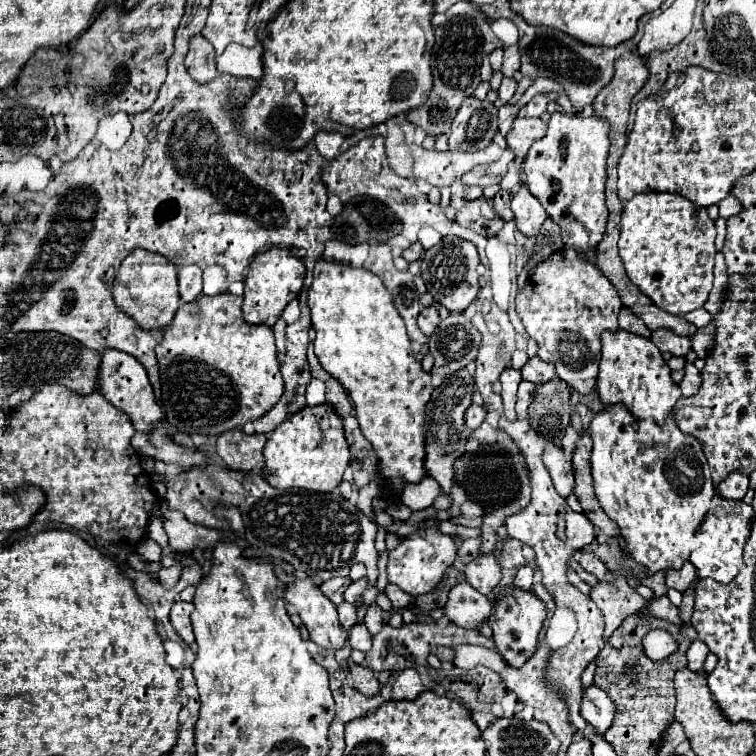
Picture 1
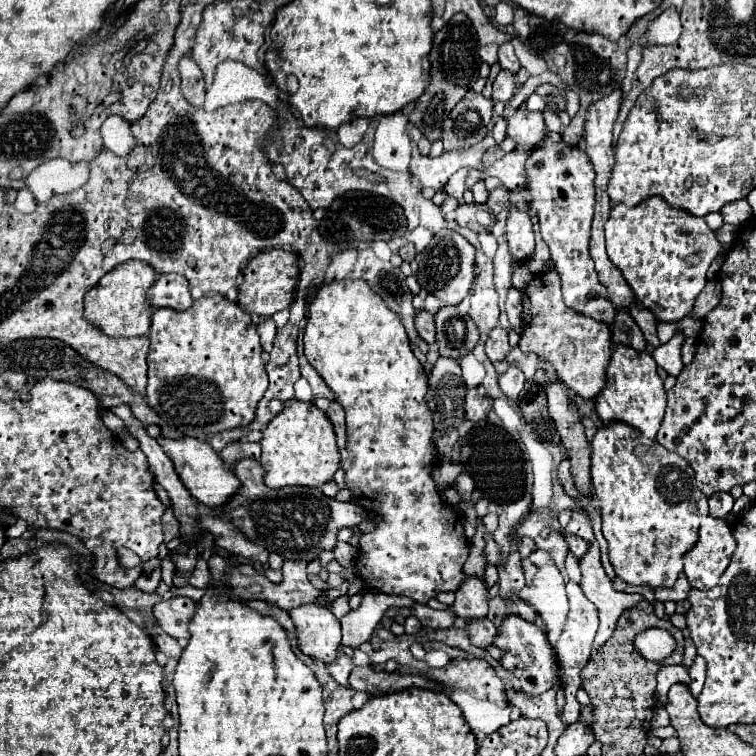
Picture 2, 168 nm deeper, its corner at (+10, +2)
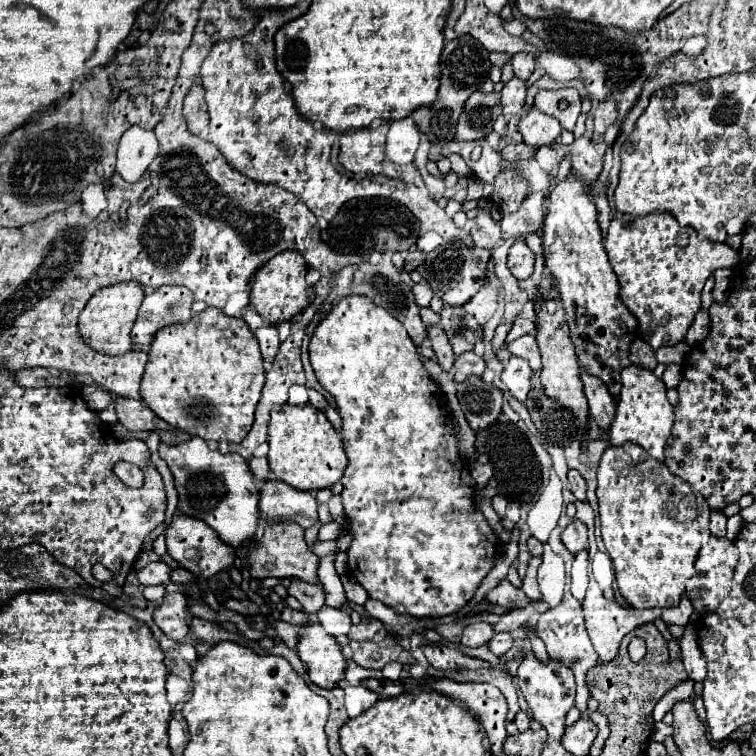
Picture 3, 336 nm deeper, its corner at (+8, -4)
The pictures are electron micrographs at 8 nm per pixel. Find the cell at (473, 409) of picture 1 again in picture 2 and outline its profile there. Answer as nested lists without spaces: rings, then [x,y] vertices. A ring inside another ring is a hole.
[[[471,389],[465,397],[465,419],[469,421],[481,421],[487,417],[487,413],[491,411],[493,407],[493,399],[483,395],[479,397],[477,395],[477,389]]]

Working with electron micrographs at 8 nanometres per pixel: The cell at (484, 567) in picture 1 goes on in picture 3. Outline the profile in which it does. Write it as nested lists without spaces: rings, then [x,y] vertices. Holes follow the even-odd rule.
[[[485,621],[475,623],[475,625],[467,625],[463,635],[461,635],[461,643],[467,647],[481,647],[487,645],[487,641],[493,637],[493,627]]]

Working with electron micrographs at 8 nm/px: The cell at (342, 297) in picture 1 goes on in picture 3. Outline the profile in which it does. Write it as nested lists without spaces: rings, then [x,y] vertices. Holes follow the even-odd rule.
[[[349,295],[349,297],[339,299],[339,303],[335,303],[331,307],[331,311],[325,315],[325,319],[317,325],[317,329],[309,341],[309,357],[311,357],[311,365],[315,369],[319,383],[337,401],[337,411],[339,411],[341,421],[343,421],[341,439],[345,445],[345,453],[349,457],[349,465],[341,477],[341,483],[345,487],[341,497],[343,497],[343,507],[345,507],[345,515],[347,515],[347,523],[349,523],[347,529],[353,535],[353,543],[349,547],[347,575],[353,577],[355,581],[359,581],[371,599],[381,601],[383,605],[391,607],[395,613],[405,613],[405,615],[413,615],[413,617],[443,617],[443,615],[451,615],[451,613],[461,611],[465,607],[465,603],[469,599],[473,599],[477,587],[481,585],[481,581],[485,579],[485,575],[493,567],[493,561],[495,561],[501,547],[499,547],[497,535],[489,527],[479,505],[475,505],[475,501],[473,501],[475,481],[471,479],[465,461],[461,461],[461,457],[457,453],[453,419],[441,403],[443,397],[441,397],[439,385],[429,377],[423,363],[419,361],[417,347],[413,345],[405,327],[393,315],[389,315],[383,307],[371,303],[371,299],[367,299],[365,295]]]

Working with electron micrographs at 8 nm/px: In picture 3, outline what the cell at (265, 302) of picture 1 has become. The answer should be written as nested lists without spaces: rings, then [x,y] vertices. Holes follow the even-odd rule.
[[[283,251],[275,255],[255,273],[249,293],[251,307],[263,317],[265,323],[279,325],[283,321],[289,321],[293,315],[307,309],[315,299],[315,293],[305,283],[305,275],[307,275],[307,263],[297,251]]]

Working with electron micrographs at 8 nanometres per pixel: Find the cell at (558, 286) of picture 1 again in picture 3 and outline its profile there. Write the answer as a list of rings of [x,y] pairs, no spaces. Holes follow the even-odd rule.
[[[581,369],[581,381],[583,381],[583,387],[585,387],[585,395],[587,395],[589,411],[591,411],[593,419],[597,421],[597,425],[601,429],[607,431],[613,417],[615,417],[613,395],[607,391],[607,385],[597,375],[589,375],[585,369]]]

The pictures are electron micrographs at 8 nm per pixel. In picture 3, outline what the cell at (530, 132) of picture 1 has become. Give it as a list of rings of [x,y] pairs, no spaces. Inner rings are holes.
[[[531,109],[519,121],[517,129],[523,135],[523,143],[531,147],[543,147],[543,145],[551,145],[559,137],[561,123],[555,117],[549,117],[537,109]]]

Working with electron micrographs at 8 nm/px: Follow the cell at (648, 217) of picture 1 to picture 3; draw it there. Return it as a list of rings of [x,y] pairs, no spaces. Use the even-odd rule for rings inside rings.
[[[667,213],[647,217],[621,215],[613,219],[605,237],[609,263],[619,279],[619,295],[627,309],[637,317],[641,337],[653,347],[683,341],[695,313],[701,309],[705,281],[717,269],[731,269],[739,261],[739,251],[727,243],[709,243],[691,227],[681,227]]]

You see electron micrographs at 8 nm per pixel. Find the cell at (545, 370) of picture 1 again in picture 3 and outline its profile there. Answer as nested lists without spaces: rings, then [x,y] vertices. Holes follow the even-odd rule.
[[[523,335],[523,337],[507,343],[507,349],[511,355],[519,355],[521,359],[525,359],[533,371],[541,371],[541,355],[539,355],[535,337]]]

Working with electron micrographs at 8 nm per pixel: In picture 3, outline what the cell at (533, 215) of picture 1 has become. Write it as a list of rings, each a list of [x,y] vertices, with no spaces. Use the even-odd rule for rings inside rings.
[[[515,241],[509,249],[509,257],[507,257],[507,265],[511,269],[511,273],[517,279],[527,279],[533,273],[533,265],[535,265],[535,255],[533,251],[527,247],[525,241]]]

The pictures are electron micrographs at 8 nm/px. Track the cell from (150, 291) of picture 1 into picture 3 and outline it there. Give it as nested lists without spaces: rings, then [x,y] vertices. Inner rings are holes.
[[[117,283],[99,289],[79,315],[79,333],[89,347],[107,355],[123,355],[133,349],[131,327],[137,319],[137,311],[143,303],[145,289],[141,283]]]

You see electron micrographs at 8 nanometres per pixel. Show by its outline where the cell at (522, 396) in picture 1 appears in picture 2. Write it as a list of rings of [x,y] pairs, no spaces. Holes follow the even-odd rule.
[[[509,367],[505,373],[499,375],[499,387],[501,387],[501,391],[509,399],[513,399],[513,401],[519,397],[523,385],[525,385],[525,375],[517,367]]]

